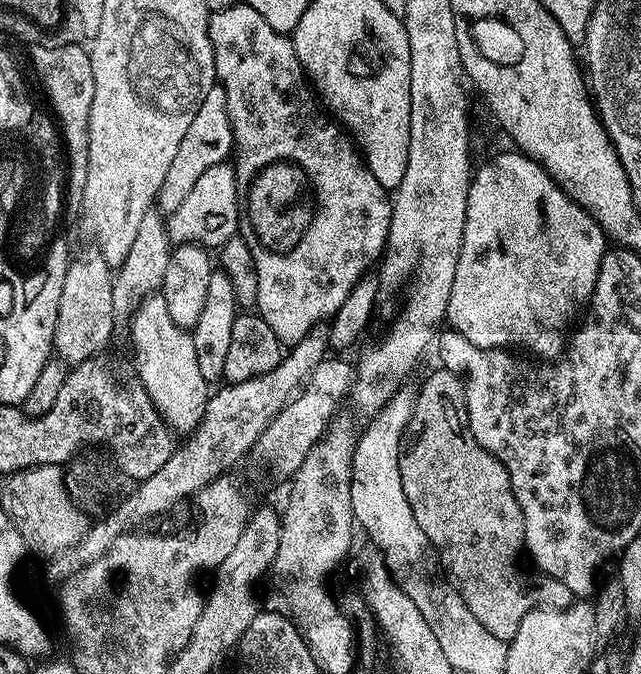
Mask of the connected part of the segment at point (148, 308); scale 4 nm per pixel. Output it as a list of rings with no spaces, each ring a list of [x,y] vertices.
[[[160,294],[143,297],[136,305],[136,311],[130,317],[132,324],[132,344],[136,347],[136,369],[135,375],[140,384],[150,394],[157,410],[162,414],[162,418],[167,422],[173,433],[191,434],[203,421],[203,414],[206,410],[210,397],[210,381],[202,378],[202,373],[198,370],[198,353],[194,350],[194,338],[191,331],[180,328],[177,323],[170,318],[169,307],[166,306],[166,298]]]

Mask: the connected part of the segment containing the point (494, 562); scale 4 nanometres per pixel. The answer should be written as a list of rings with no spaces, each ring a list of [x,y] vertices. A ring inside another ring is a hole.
[[[436,366],[424,382],[424,393],[415,397],[414,412],[414,431],[400,458],[402,482],[418,526],[422,526],[426,538],[436,547],[448,579],[458,590],[462,602],[466,602],[470,614],[474,614],[490,634],[507,642],[518,634],[518,626],[522,626],[522,618],[526,618],[528,612],[542,607],[571,606],[574,597],[565,584],[536,570],[527,572],[520,565],[520,555],[523,557],[526,552],[522,506],[518,506],[518,498],[500,459],[483,448],[470,430],[463,379],[443,366]]]

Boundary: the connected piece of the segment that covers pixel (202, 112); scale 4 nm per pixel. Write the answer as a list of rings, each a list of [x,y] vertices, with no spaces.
[[[217,86],[206,94],[198,114],[194,114],[194,122],[190,122],[190,130],[186,130],[186,138],[182,146],[178,146],[178,154],[174,154],[174,162],[170,162],[170,170],[166,170],[166,178],[160,187],[158,208],[161,213],[170,214],[182,206],[182,201],[189,197],[190,190],[198,183],[210,166],[225,163],[233,155],[236,139],[232,133],[232,123],[226,104],[226,94],[223,88]]]

